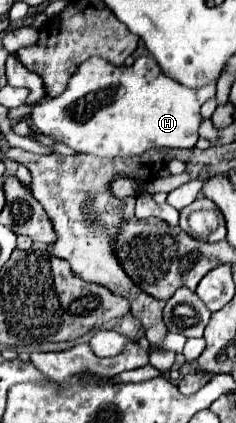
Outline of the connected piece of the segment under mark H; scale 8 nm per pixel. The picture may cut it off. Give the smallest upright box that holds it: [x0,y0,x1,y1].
[32,54,214,158]

